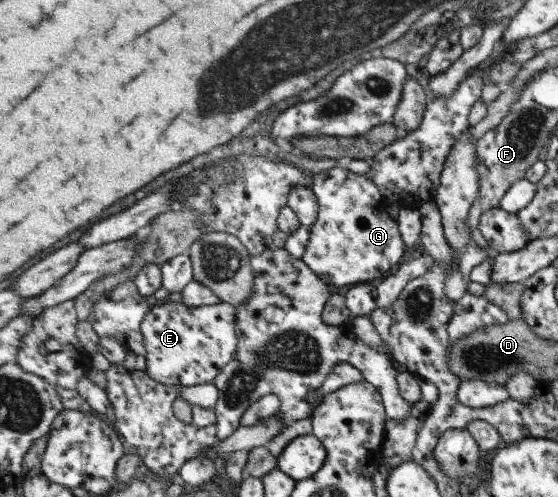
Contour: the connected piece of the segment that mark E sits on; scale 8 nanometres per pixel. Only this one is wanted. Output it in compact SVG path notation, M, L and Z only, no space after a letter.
M165 303L155 306L142 325L147 353L147 375L167 385L203 385L212 383L221 370L236 357L240 344L237 314L232 304L187 306Z

